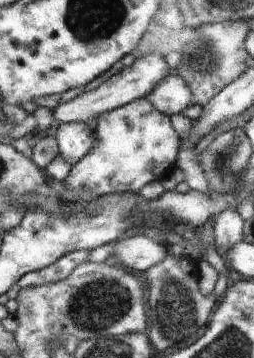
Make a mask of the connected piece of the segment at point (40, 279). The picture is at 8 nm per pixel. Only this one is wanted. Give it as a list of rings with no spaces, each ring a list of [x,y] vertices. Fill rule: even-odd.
[[[87,250],[72,251],[43,269],[26,273],[16,284],[21,288],[37,287],[65,279],[78,265],[88,260],[89,253]]]

